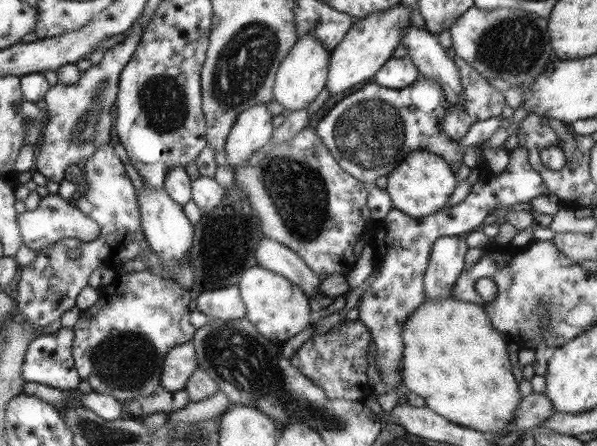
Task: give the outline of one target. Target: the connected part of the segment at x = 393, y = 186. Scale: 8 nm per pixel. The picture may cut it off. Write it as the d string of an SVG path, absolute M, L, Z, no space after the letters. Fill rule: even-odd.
M424 150L410 153L387 179L386 192L391 196L393 209L400 210L412 218L430 217L442 211L452 196L452 190L456 188L456 176L450 164L441 155Z

